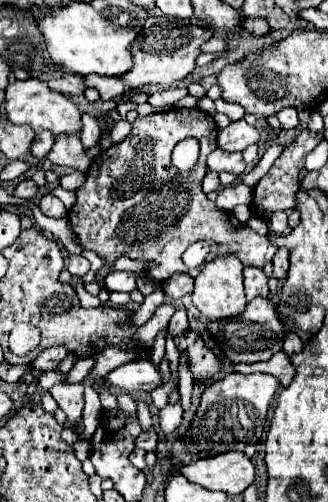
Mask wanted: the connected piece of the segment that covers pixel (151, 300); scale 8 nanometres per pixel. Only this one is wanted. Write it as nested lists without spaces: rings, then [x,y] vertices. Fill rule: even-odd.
[[[159,289],[159,291],[155,291],[155,293],[151,293],[151,295],[143,301],[143,305],[135,311],[135,315],[131,317],[133,325],[141,327],[147,319],[151,319],[151,317],[153,317],[155,309],[157,309],[159,305],[163,305],[163,303],[165,303],[165,297],[163,297],[163,291],[161,291],[161,289]]]

